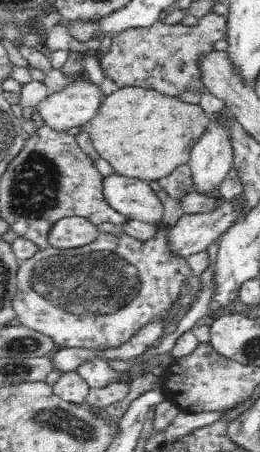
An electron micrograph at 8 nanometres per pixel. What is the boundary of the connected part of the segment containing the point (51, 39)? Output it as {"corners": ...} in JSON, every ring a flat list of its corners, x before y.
{"corners":[[63,20,51,26,44,37,41,50,47,57,52,52,57,52,57,50,70,50,84,53,88,48,93,48,98,51,101,47,101,40,81,42,81,40,75,38,75,35,69,34,69,26]]}

